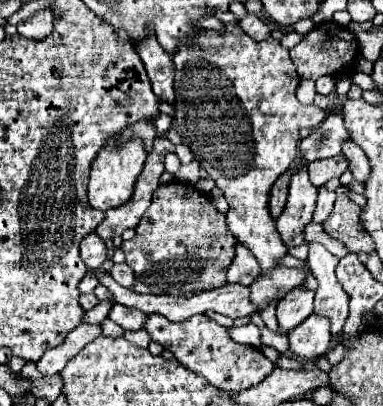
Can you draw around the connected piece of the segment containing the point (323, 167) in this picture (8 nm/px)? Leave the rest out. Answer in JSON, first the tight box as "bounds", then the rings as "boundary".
{"bounds":[309,155,347,187],"boundary":[[[335,155],[331,159],[319,159],[315,163],[309,163],[309,177],[315,187],[325,185],[333,177],[341,177],[345,171],[347,171],[345,155]]]}

